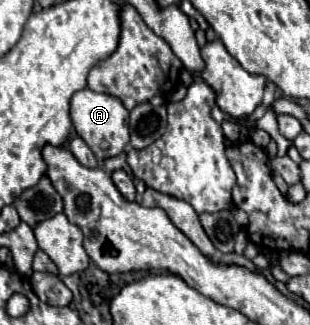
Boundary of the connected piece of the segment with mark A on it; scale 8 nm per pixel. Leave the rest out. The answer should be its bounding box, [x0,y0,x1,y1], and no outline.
[70,88,130,158]

